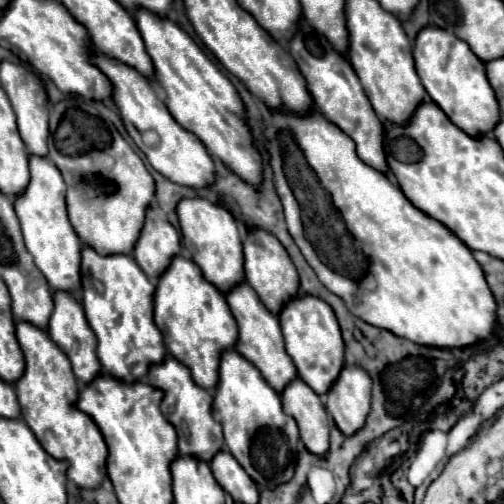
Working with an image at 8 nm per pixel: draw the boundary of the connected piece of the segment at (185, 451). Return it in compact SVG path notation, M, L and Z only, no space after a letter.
M165 358L161 364L151 366L145 384L161 390L165 396L161 400L161 412L163 416L175 426L179 434L179 454L181 456L193 456L197 460L211 462L211 458L225 448L221 424L217 424L211 416L211 404L213 396L205 388L199 388L193 380L189 370L175 358Z

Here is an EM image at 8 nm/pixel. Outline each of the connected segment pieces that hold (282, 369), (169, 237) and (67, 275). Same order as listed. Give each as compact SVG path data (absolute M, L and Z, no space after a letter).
M243 282L239 286L235 286L231 292L225 294L227 304L237 320L239 326L239 340L235 344L235 350L245 356L245 360L249 360L265 378L265 382L275 390L275 392L283 392L285 386L297 378L297 368L293 364L293 360L289 358L289 354L285 352L283 346L283 334L279 328L279 320L277 316L273 316L257 298L257 294L253 292L253 288Z
M149 208L145 216L145 226L133 250L133 258L139 264L139 268L151 280L157 280L157 276L165 272L169 256L179 254L179 246L181 242L177 230L169 222L163 222L153 208Z
M29 158L31 182L27 190L15 198L15 212L21 222L25 246L35 260L35 266L45 276L53 292L81 290L81 240L75 234L65 208L65 182L57 166L49 158Z

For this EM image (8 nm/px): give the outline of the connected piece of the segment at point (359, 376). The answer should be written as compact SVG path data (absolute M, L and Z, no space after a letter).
M345 366L337 382L329 390L327 412L345 436L365 426L371 410L371 378L359 366Z

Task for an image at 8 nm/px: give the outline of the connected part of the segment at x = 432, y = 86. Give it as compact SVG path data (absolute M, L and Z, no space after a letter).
M429 26L419 32L413 56L427 94L449 116L449 120L457 124L457 128L469 132L469 136L493 132L493 124L501 120L501 110L497 108L497 98L493 96L493 88L485 76L485 64L471 52L469 44L451 32Z

